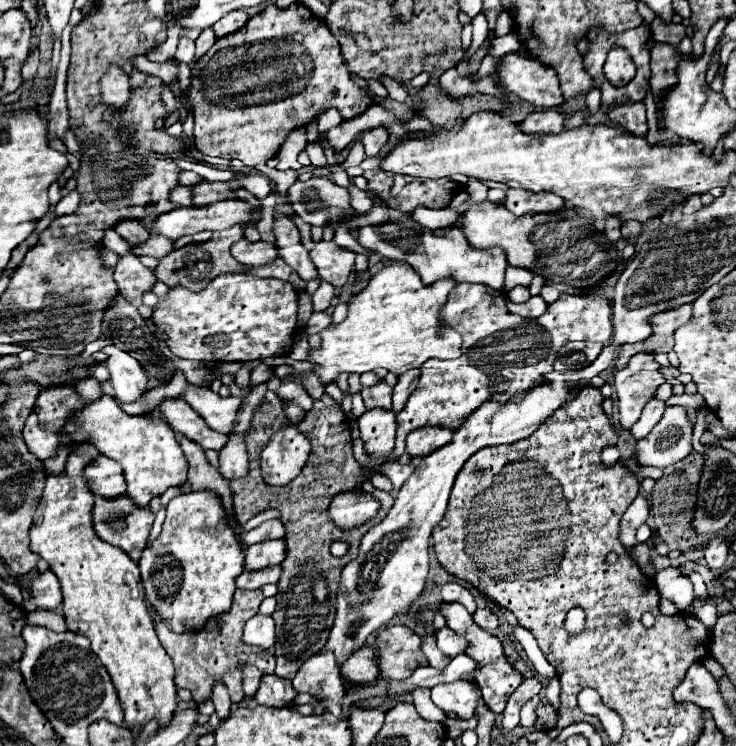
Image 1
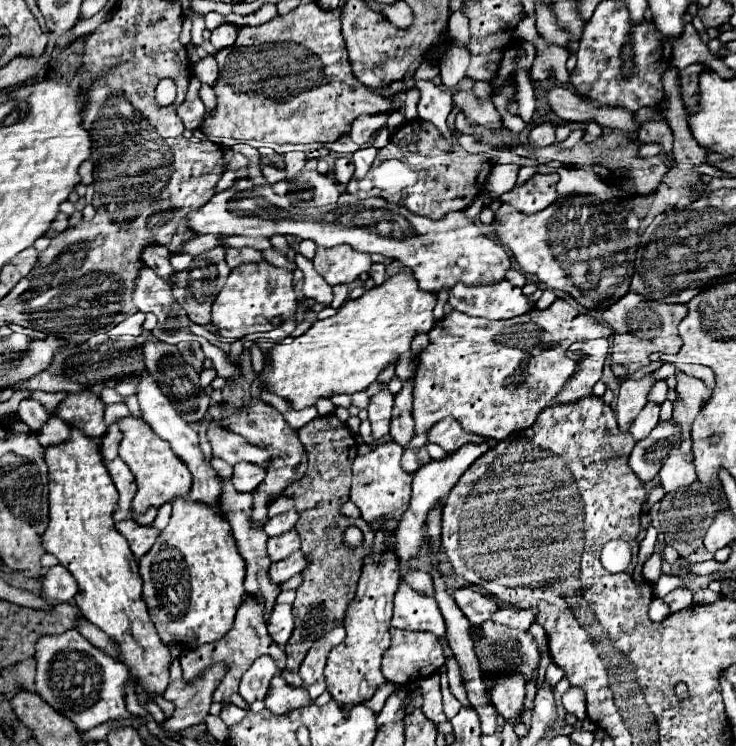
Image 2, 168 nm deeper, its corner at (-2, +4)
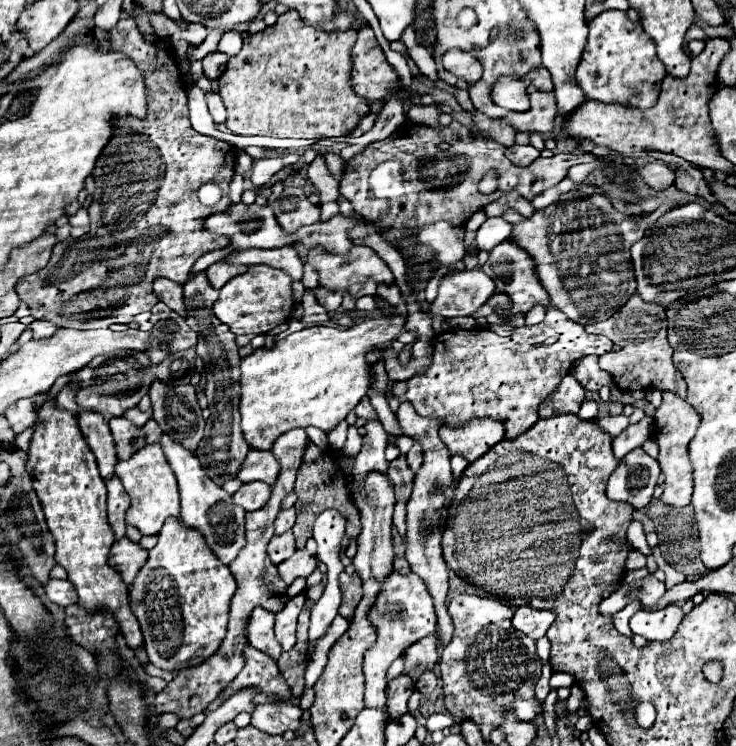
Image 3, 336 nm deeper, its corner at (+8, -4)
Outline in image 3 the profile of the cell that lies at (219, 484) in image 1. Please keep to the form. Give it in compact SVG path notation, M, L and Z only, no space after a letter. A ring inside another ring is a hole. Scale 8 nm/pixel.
M257 606L257 610L253 610L253 614L249 616L245 630L247 630L247 640L251 642L251 646L255 646L257 650L277 660L281 654L281 646L275 640L273 622L275 622L275 614Z

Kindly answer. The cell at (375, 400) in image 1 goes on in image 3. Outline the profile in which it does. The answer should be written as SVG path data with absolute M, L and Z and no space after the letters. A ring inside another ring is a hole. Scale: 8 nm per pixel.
M367 420L365 436L363 436L363 446L361 452L355 456L355 470L353 474L361 480L365 474L371 470L385 472L389 462L385 458L385 446L387 446L387 432L383 430L379 420Z

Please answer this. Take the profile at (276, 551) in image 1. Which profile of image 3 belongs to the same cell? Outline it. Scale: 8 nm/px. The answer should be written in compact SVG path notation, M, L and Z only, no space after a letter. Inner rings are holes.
M291 530L281 534L281 536L273 536L269 546L267 546L267 554L269 554L273 564L279 564L279 562L287 560L293 552L295 552L295 538L293 538Z

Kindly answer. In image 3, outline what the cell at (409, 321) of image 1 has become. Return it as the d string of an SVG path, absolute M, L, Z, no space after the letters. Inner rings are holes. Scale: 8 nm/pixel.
M393 314L393 316L365 316L365 318L357 320L357 324L351 326L351 328L347 328L347 330L341 330L341 328L335 328L335 326L313 326L313 328L305 328L305 330L301 330L301 332L289 334L287 338L275 342L275 346L269 348L269 350L267 350L267 348L257 348L253 354L245 356L245 358L241 360L241 406L239 406L239 410L241 410L241 430L243 430L243 436L245 436L245 440L247 440L247 444L249 444L251 448L257 448L257 450L269 450L269 448L273 446L275 438L277 438L279 434L291 430L291 428L315 426L315 428L321 428L321 430L325 430L325 432L329 432L331 428L335 428L335 426L359 404L359 400L361 400L363 396L367 396L367 392L369 392L369 388L371 388L371 364L367 362L367 352L373 350L373 348L377 348L377 346L385 346L387 342L394 340L391 348L399 353L404 348L404 345L400 341L395 340L395 338L399 338L399 334L403 332L405 322L407 322L405 316Z

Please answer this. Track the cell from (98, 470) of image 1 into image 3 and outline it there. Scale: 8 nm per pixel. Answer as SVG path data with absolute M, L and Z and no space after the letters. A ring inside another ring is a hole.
M117 476L105 480L107 484L107 516L109 524L115 532L115 538L121 540L125 536L125 510L129 508L129 496L125 494L125 488Z

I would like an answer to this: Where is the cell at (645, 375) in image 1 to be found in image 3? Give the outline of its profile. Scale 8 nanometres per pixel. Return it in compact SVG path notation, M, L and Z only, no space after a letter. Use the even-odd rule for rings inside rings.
M607 414L605 418L599 418L599 426L611 436L619 436L629 426L629 418L625 414L617 414L617 416Z

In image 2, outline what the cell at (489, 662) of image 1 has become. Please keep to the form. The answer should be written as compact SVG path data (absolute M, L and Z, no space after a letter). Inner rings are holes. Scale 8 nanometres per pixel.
M495 678L495 690L491 690L495 710L513 724L521 722L525 702L525 678Z

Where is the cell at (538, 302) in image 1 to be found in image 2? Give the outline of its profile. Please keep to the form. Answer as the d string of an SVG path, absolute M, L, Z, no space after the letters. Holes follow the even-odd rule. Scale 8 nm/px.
M501 280L495 284L473 284L473 286L465 286L459 282L449 292L449 304L455 310L465 312L469 316L483 316L491 320L507 320L513 316L521 316L531 308L527 302L527 296L521 294L519 288L513 288L507 280Z

